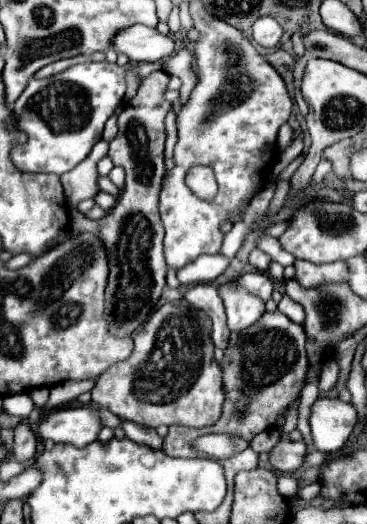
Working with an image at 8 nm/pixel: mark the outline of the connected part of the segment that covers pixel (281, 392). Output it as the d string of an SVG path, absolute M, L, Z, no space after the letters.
M280 310L264 312L262 318L244 328L244 332L230 334L230 346L224 352L226 364L222 366L224 374L224 408L220 420L210 428L188 428L188 426L170 426L164 440L164 452L178 458L194 458L190 442L202 434L236 434L250 442L258 432L272 428L278 416L298 398L302 382L306 376L302 360L302 324L292 322Z

